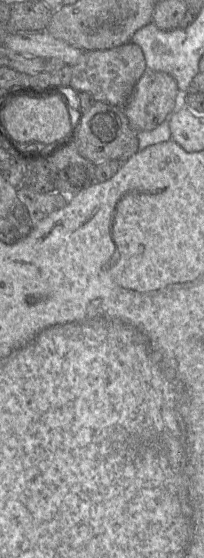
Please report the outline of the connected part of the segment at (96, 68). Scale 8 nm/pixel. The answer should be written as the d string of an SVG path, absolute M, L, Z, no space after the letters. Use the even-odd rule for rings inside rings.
M129 41L107 50L84 51L71 69L71 87L79 92L88 92L96 102L123 108L136 83L146 72L146 61L142 49Z

